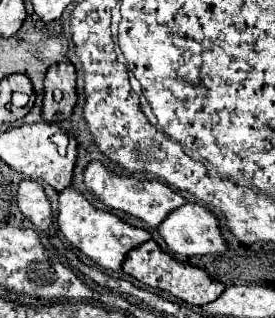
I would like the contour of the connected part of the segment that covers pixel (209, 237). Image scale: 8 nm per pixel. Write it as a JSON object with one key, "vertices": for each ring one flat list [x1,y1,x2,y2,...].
{"vertices":[[186,202,172,210,158,226,158,234,164,238,170,252,182,256,220,254,226,250,218,220,200,204]]}

